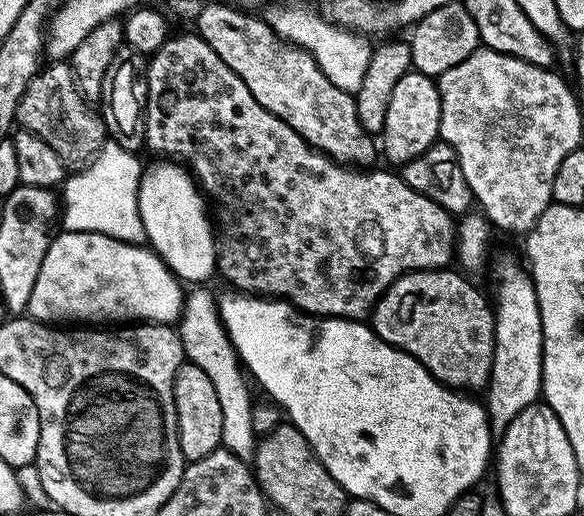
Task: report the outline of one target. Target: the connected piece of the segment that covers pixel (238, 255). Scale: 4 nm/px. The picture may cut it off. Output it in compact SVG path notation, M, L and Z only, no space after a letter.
M189 31L189 33L180 33L177 35L169 36L166 43L162 43L162 47L157 53L151 54L150 60L152 61L148 65L148 114L144 117L144 133L142 132L142 141L145 146L149 145L154 152L167 155L172 159L183 159L190 166L191 172L194 174L201 190L210 198L211 204L214 206L214 221L218 226L218 256L216 258L216 267L219 276L224 276L229 281L233 290L241 293L247 293L249 295L259 295L269 299L283 299L288 302L289 305L294 305L296 308L302 310L303 313L310 313L313 317L346 317L350 321L358 321L367 318L372 312L372 308L376 306L376 300L379 299L393 283L398 280L404 273L414 273L417 269L442 269L451 266L454 261L454 225L452 229L453 218L445 211L438 203L434 203L426 195L422 195L418 191L414 191L410 186L404 182L403 176L397 175L396 177L392 173L388 173L383 177L382 174L368 173L372 171L357 171L352 167L345 167L330 157L324 156L323 153L312 148L308 142L304 141L295 131L293 131L286 122L282 119L278 119L273 113L267 113L265 109L260 106L254 99L254 95L250 95L250 91L246 87L246 83L242 83L242 79L238 76L234 70L231 69L226 63L222 63L222 59L218 59L218 55L209 45L201 39L200 34L195 31Z

